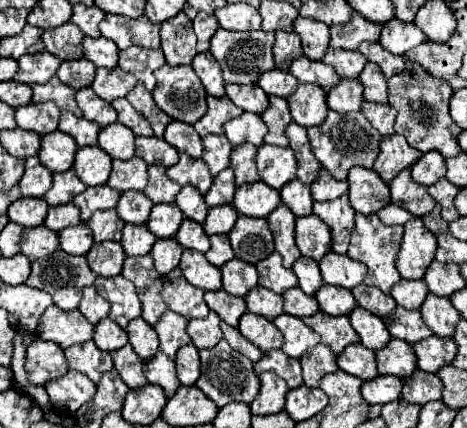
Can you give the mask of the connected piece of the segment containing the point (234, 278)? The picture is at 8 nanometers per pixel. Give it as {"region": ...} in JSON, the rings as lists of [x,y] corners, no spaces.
{"region":[[[231,259],[221,267],[223,273],[223,289],[231,295],[243,297],[247,291],[257,287],[257,269],[251,263],[241,259]]]}

